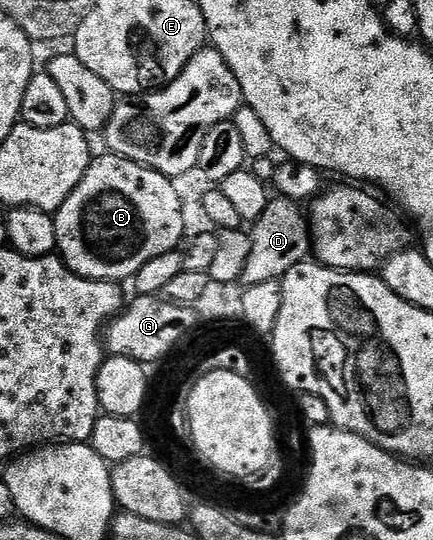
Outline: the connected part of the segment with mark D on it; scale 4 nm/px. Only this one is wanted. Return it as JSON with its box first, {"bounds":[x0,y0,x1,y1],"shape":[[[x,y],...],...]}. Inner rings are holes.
{"bounds":[241,196,312,286],"shape":[[[275,196],[270,200],[264,215],[260,215],[260,219],[253,222],[252,236],[254,239],[252,255],[248,255],[248,267],[244,267],[242,272],[241,284],[243,286],[279,280],[289,269],[296,267],[299,261],[307,260],[312,249],[312,229],[308,224],[307,214],[299,202],[290,201],[287,197]]]}

